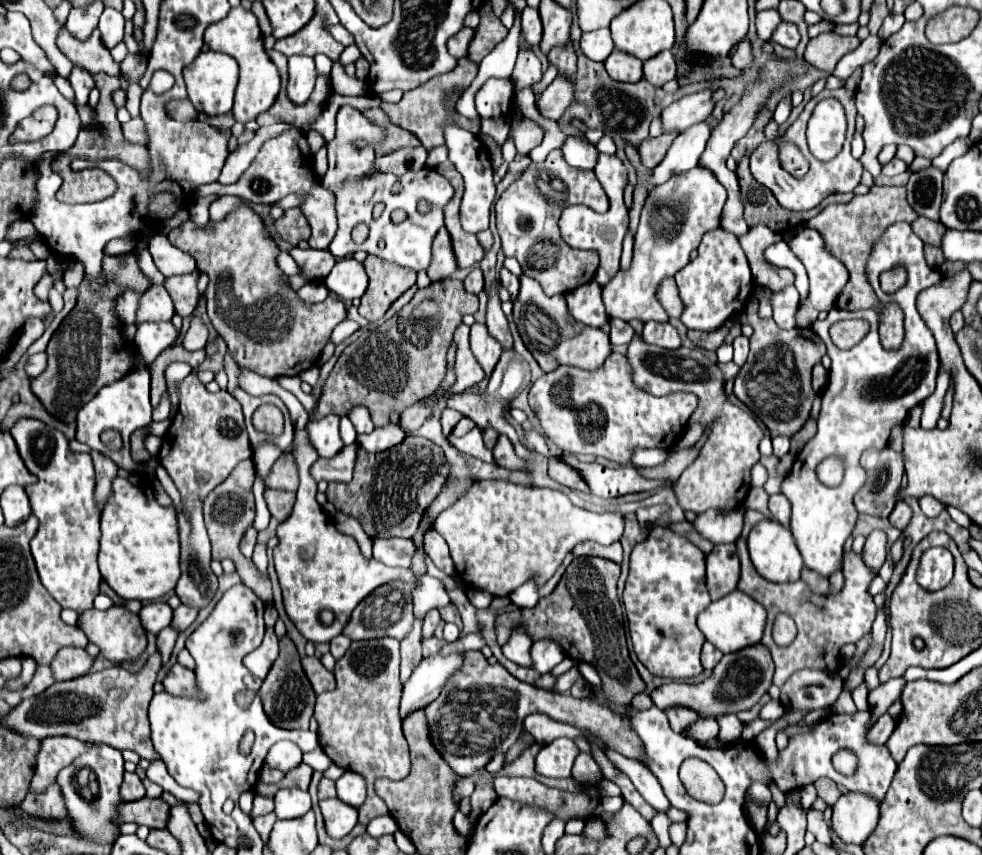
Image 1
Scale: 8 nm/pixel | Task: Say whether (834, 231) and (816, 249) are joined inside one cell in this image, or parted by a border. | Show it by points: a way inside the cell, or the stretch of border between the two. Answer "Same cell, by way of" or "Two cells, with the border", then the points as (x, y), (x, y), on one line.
Two cells, with the border (805, 229), (813, 228), (818, 230), (824, 237), (828, 251), (832, 252), (832, 255), (836, 256), (837, 260), (844, 264), (849, 273)

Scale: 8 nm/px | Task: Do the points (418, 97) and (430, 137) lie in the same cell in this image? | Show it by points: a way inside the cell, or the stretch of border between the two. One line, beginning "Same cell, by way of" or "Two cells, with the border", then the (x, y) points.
Same cell, by way of (420, 117)

